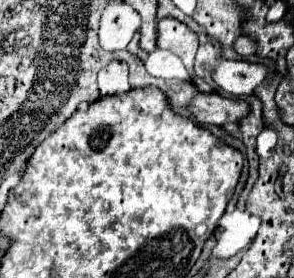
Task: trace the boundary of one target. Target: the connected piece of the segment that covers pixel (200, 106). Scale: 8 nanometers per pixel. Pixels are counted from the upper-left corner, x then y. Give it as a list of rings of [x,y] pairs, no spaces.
[[[213,92],[193,96],[193,104],[189,104],[189,110],[199,124],[223,126],[227,122],[239,122],[243,116],[247,116],[249,104],[241,98],[229,98]]]

